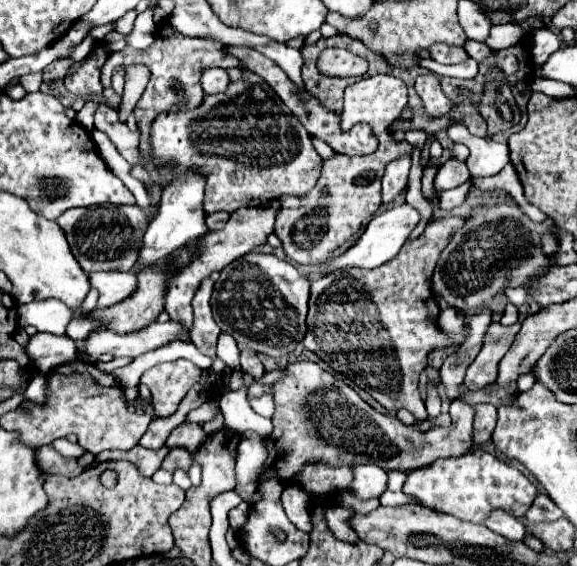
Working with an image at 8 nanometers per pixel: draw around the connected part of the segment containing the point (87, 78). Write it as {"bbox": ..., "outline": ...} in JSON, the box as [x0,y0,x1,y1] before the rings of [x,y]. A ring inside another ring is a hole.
{"bbox":[64,41,108,95],"outline":[[[96,41],[92,47],[92,53],[86,57],[84,65],[80,65],[76,71],[68,71],[64,77],[64,87],[74,93],[74,95],[102,95],[102,85],[100,85],[100,69],[104,61],[108,59],[108,51],[104,43]]]}

